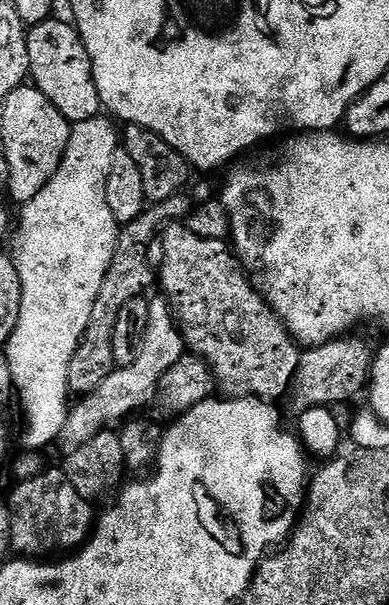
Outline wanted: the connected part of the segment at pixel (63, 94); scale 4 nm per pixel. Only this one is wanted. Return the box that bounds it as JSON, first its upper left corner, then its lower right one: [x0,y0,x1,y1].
[27,17,101,123]

